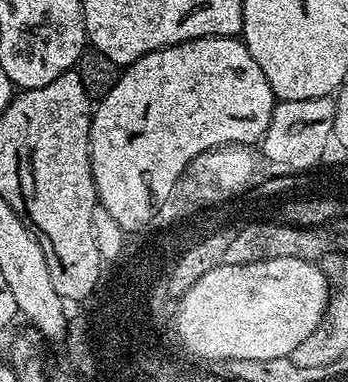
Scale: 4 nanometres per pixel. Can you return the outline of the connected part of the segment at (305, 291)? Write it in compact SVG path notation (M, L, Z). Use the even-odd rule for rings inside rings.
M274 257L272 260L254 261L252 264L234 265L229 269L214 270L214 274L205 281L200 280L196 289L190 293L187 300L182 301L180 307L181 326L186 333L188 345L191 348L204 351L204 356L211 356L213 361L220 359L244 359L244 360L280 360L288 358L295 353L299 344L308 338L311 332L320 324L327 310L330 287L324 272L316 264L303 260L300 257Z

